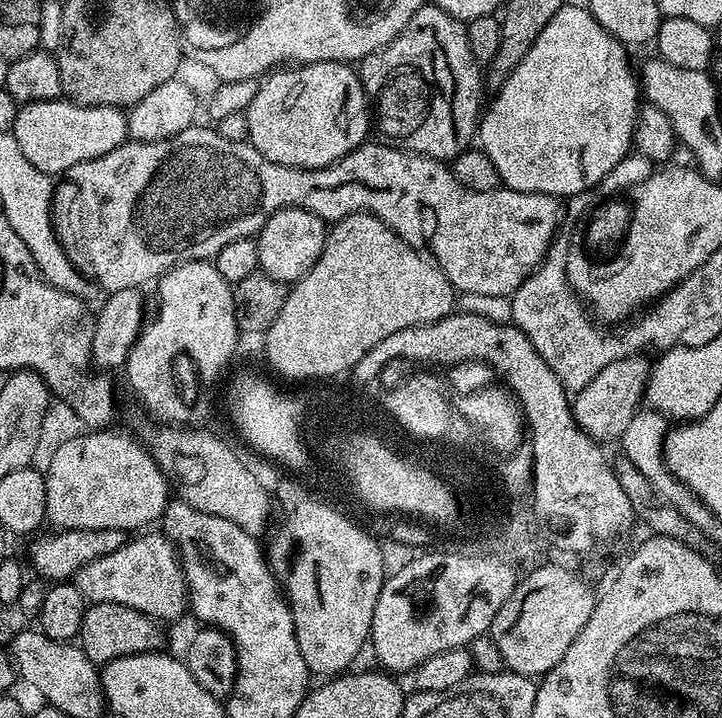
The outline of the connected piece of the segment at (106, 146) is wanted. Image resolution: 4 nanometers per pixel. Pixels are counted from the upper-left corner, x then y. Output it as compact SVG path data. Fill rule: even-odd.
M67 98L19 105L11 133L26 159L53 178L59 177L59 172L66 174L78 162L90 162L102 158L102 154L110 154L110 150L129 139L128 118L121 109L82 106Z

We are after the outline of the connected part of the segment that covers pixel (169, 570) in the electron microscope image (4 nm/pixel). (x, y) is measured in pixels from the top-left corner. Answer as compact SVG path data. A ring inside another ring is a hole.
M159 531L137 535L129 539L114 554L94 558L76 571L76 589L88 604L121 604L130 606L157 622L176 620L189 607L188 584L176 548L167 536ZM148 535L149 536L144 536Z

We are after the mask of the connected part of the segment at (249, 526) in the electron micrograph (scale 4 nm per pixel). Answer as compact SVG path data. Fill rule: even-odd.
M160 426L152 436L156 443L156 448L151 449L153 460L164 471L175 495L194 506L194 510L214 514L214 518L226 518L234 522L238 530L246 530L246 534L257 538L263 537L269 531L268 511L272 504L274 508L269 489L250 474L244 462L239 460L235 447L231 448L206 429L204 426Z

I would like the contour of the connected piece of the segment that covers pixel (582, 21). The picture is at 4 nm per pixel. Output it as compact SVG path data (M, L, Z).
M572 2L565 3L564 7L558 10L558 14L554 14L554 18L550 18L550 22L546 22L546 26L542 26L538 38L534 38L534 46L530 46L530 50L526 50L526 58L522 58L522 62L518 62L518 66L508 75L504 85L493 95L496 97L493 98L492 105L489 108L487 105L478 124L479 147L490 158L494 170L500 176L500 183L503 187L513 188L519 192L541 192L557 198L571 198L578 195L579 192L595 189L597 182L606 178L606 174L610 174L610 170L614 170L614 166L618 166L618 162L622 162L622 158L629 155L630 149L633 147L632 135L636 129L636 116L642 107L642 89L637 69L635 67L632 69L632 64L628 61L628 52L629 49L625 45L615 40L592 17L592 13L588 11L587 7L580 5L579 8Z

